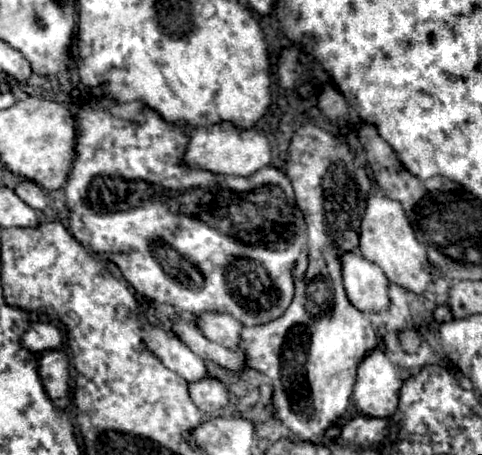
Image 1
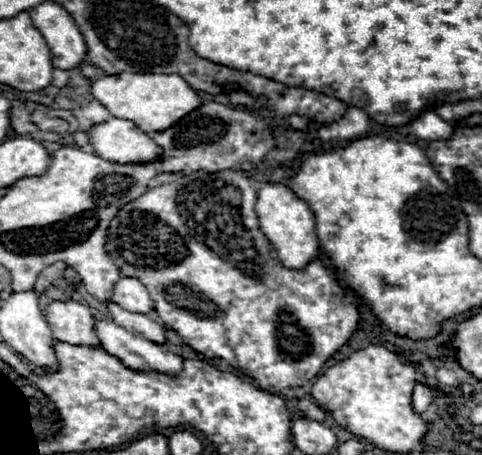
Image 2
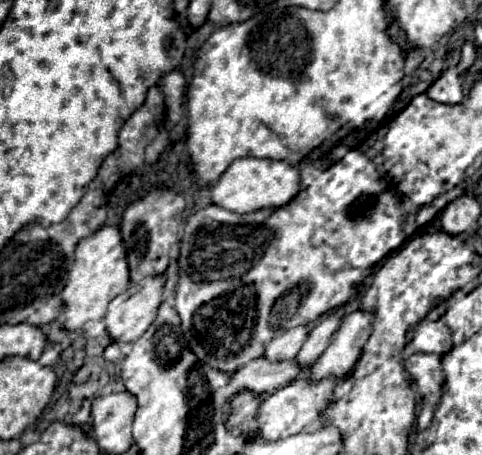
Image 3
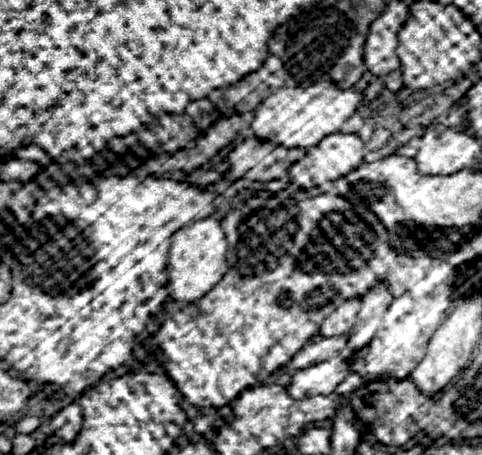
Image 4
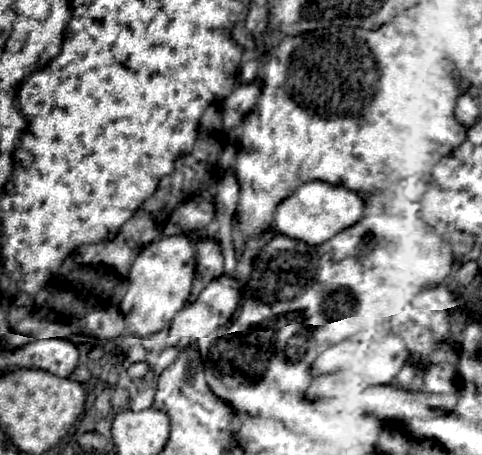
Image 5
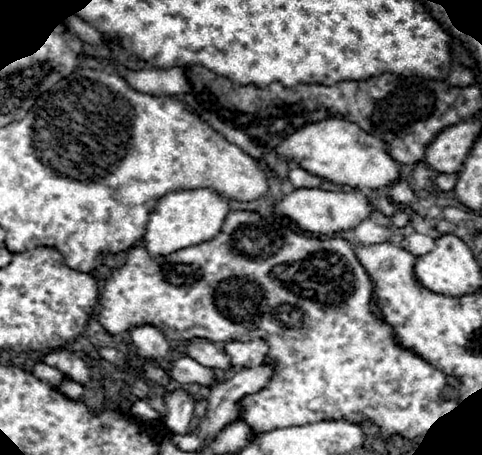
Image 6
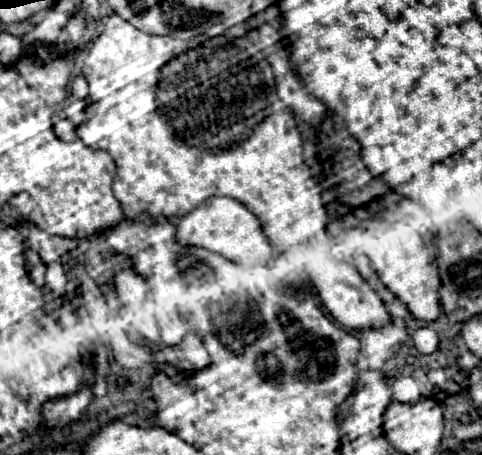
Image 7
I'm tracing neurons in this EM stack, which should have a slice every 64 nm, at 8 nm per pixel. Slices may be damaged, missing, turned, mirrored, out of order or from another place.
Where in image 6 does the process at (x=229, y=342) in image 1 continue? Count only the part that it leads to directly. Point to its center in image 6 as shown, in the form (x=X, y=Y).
(x=245, y=355)

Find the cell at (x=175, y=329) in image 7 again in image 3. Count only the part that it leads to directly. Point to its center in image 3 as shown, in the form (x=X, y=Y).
(x=318, y=339)

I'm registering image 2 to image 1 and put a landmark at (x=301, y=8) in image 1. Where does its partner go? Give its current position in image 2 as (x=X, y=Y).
(x=393, y=94)

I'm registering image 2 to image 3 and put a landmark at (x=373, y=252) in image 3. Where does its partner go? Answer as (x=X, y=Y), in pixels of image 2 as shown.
(x=252, y=362)

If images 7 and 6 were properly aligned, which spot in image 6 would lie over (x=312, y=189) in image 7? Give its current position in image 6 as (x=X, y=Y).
(x=222, y=137)

